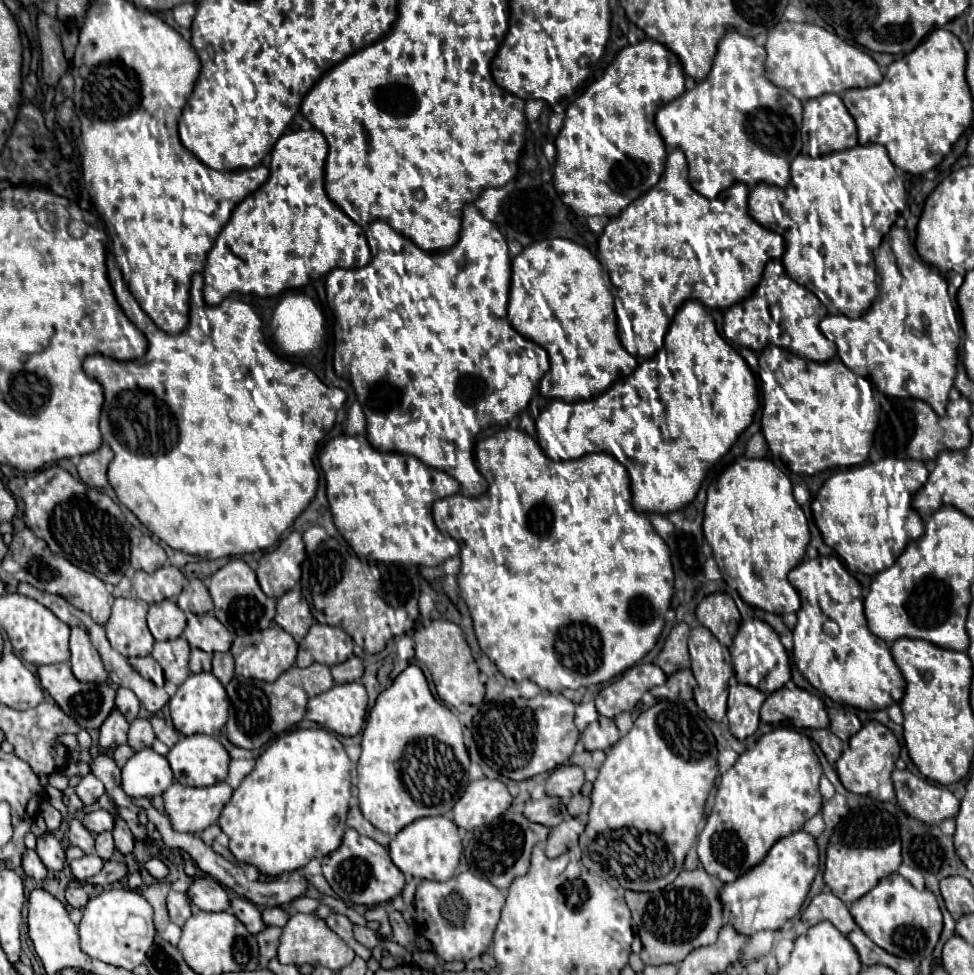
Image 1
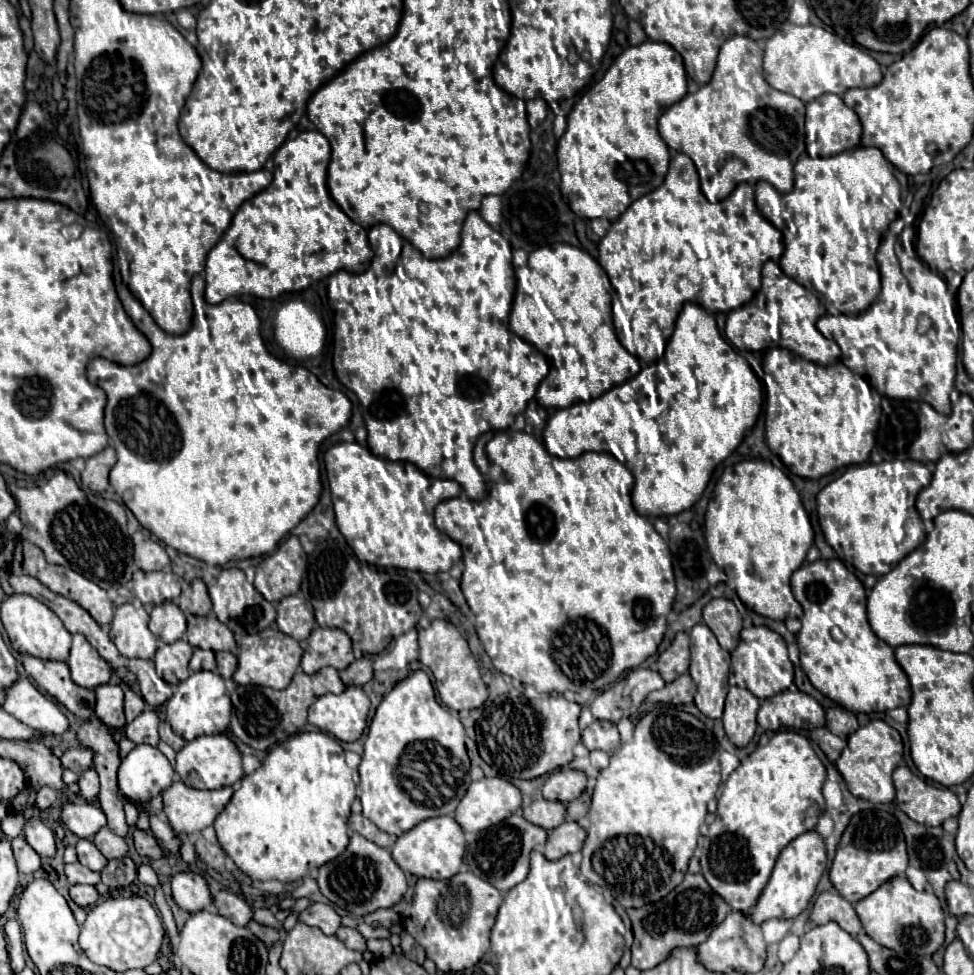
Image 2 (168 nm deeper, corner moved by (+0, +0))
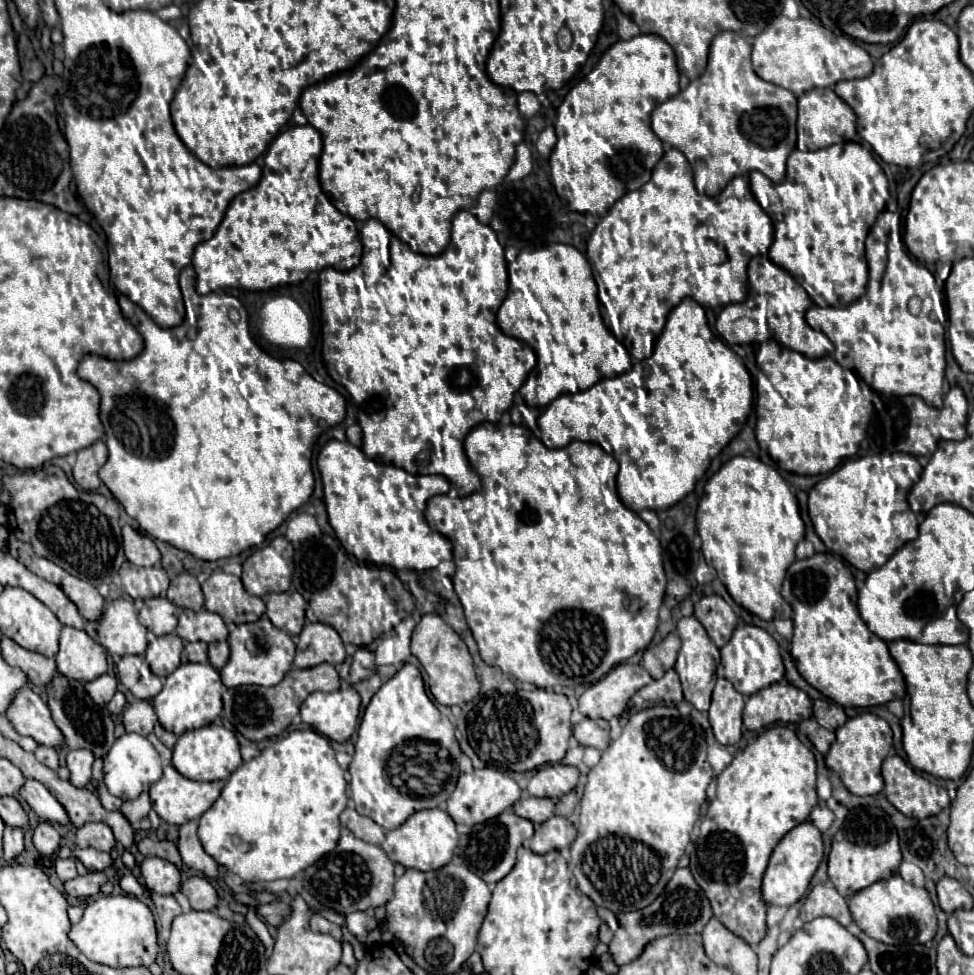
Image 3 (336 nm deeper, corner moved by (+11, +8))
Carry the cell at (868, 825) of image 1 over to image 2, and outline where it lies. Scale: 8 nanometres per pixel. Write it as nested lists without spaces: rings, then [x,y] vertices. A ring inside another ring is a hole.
[[[868,810],[856,814],[844,830],[836,850],[836,858],[830,868],[830,882],[850,904],[856,904],[858,900],[872,894],[886,880],[894,876],[904,876],[906,868],[906,842],[898,820],[890,812]]]

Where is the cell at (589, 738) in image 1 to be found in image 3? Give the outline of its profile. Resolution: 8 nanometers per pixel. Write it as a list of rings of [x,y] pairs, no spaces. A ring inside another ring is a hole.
[[[583,718],[575,728],[573,736],[581,746],[591,746],[597,750],[605,750],[609,744],[609,724],[605,720]]]

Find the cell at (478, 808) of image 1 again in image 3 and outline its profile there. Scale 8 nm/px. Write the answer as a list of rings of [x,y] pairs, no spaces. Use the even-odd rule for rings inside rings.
[[[483,768],[483,770],[473,770],[471,774],[461,774],[455,786],[455,792],[447,800],[447,812],[453,818],[455,824],[465,824],[465,826],[475,826],[481,824],[493,816],[499,816],[503,810],[511,808],[521,796],[521,790],[515,780],[499,772],[497,768]]]

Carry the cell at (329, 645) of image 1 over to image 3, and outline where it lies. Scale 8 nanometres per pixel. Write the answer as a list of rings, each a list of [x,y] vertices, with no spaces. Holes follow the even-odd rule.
[[[309,622],[303,632],[299,634],[295,666],[297,668],[311,668],[321,662],[329,662],[333,666],[345,660],[345,648],[339,634],[321,622]]]

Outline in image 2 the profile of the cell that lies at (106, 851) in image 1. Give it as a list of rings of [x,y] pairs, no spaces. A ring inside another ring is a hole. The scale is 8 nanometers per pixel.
[[[104,826],[104,828],[94,836],[94,844],[96,844],[96,848],[98,848],[108,860],[122,858],[122,856],[126,856],[126,852],[128,852],[126,840],[120,838],[120,836],[116,836],[108,826]]]

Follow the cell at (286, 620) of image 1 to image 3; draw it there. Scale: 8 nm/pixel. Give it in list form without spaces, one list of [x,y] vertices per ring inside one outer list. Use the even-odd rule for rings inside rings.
[[[281,592],[269,594],[267,602],[267,616],[269,620],[285,630],[287,634],[299,634],[305,624],[305,600],[299,592]]]

